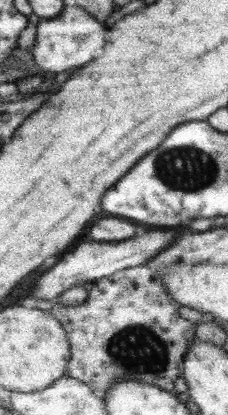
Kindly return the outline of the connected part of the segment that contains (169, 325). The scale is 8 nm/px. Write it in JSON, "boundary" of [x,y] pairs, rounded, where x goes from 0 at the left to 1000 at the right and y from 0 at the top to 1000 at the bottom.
{"boundary":[[[618,639],[553,646],[487,670],[421,682],[364,733],[281,735],[232,723],[232,740],[215,752],[285,786],[320,831],[307,892],[294,901],[395,928],[417,947],[452,954],[539,908],[575,908],[583,916],[759,945],[759,925],[803,896],[820,843],[833,843],[860,810],[855,776],[803,764],[794,742],[798,735],[711,684],[697,660],[654,646],[654,639]]]}

